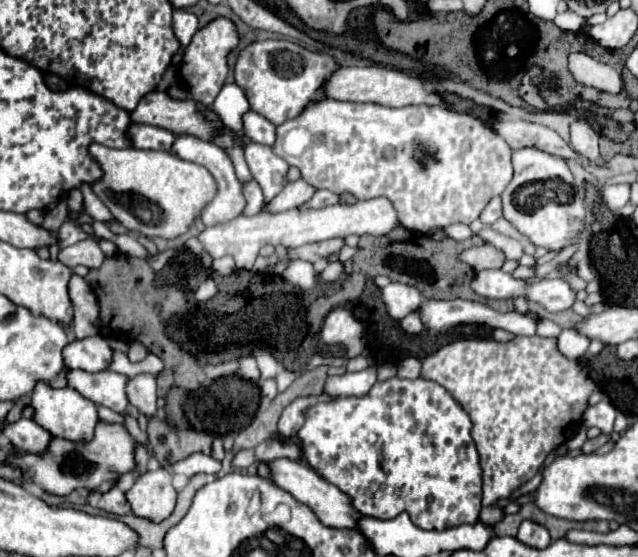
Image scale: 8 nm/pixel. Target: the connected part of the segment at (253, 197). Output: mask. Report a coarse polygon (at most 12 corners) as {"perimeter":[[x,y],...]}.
{"perimeter":[[255,179],[241,185],[245,195],[243,215],[257,215],[263,191]]}

